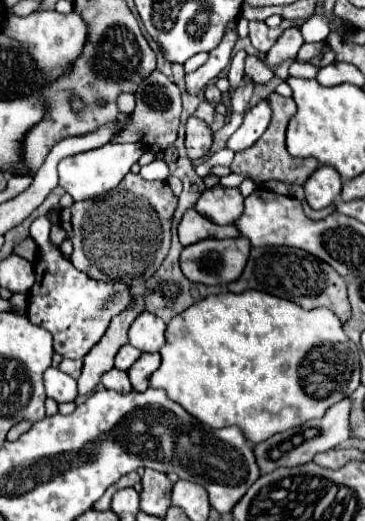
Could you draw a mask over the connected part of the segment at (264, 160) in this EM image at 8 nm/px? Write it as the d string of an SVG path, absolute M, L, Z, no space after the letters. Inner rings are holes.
M271 92L267 98L271 110L273 110L273 118L269 128L265 130L265 134L247 150L241 150L235 154L235 160L231 164L231 172L237 174L247 174L251 180L255 182L269 182L269 180L281 180L285 184L303 184L319 166L315 158L307 158L307 160L295 160L287 148L285 148L285 130L287 130L287 122L289 118L295 114L297 106L293 98L285 98L279 96L277 92Z

